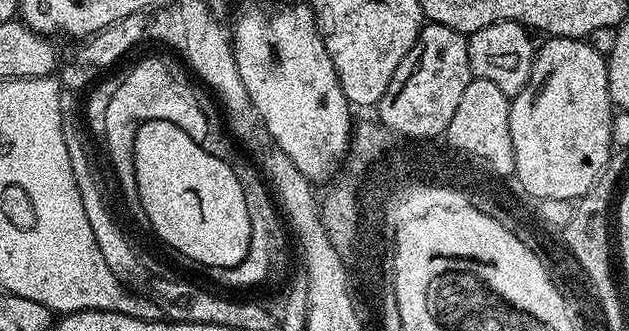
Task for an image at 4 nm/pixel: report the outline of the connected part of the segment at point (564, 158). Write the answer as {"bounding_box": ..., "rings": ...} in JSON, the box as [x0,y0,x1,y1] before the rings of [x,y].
{"bounding_box":[509,37,613,201],"rings":[[[547,37],[544,45],[540,44],[535,51],[535,62],[531,68],[531,78],[517,96],[510,98],[511,110],[509,111],[509,131],[513,139],[513,155],[515,156],[514,180],[519,180],[519,185],[531,197],[540,197],[543,201],[569,201],[583,197],[593,187],[594,183],[603,175],[613,146],[611,143],[611,118],[613,116],[613,106],[611,96],[607,88],[609,87],[609,77],[607,75],[607,58],[602,57],[593,47],[588,45],[586,40],[578,37]]]}

